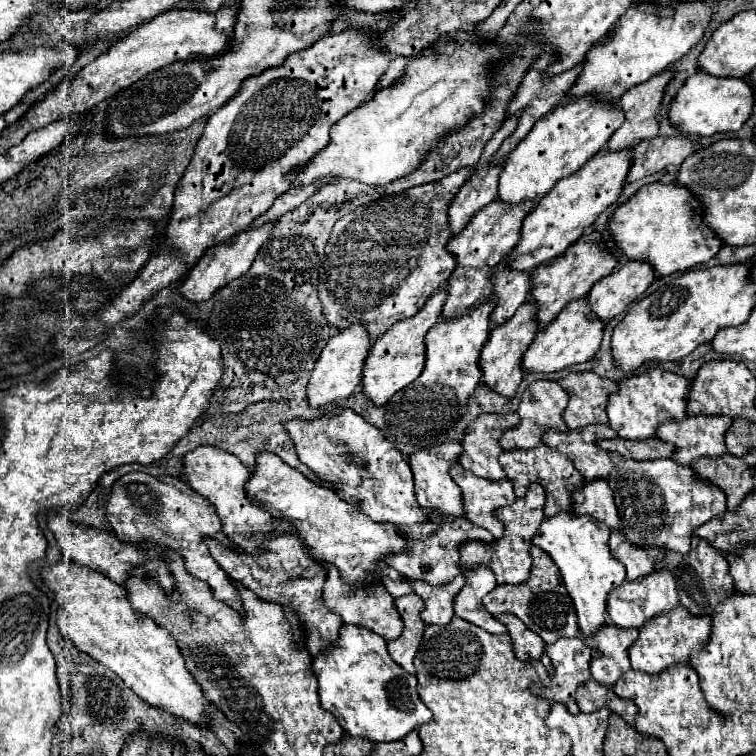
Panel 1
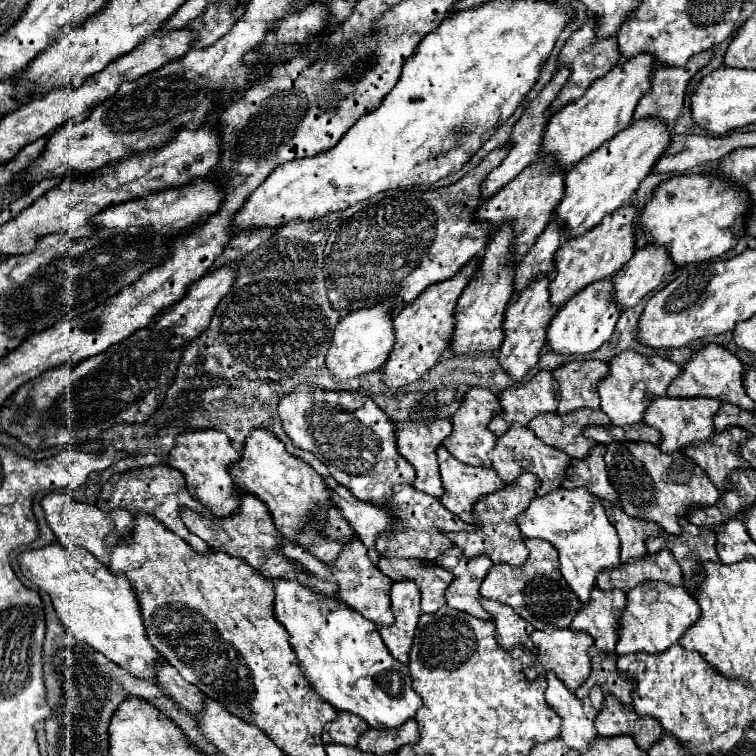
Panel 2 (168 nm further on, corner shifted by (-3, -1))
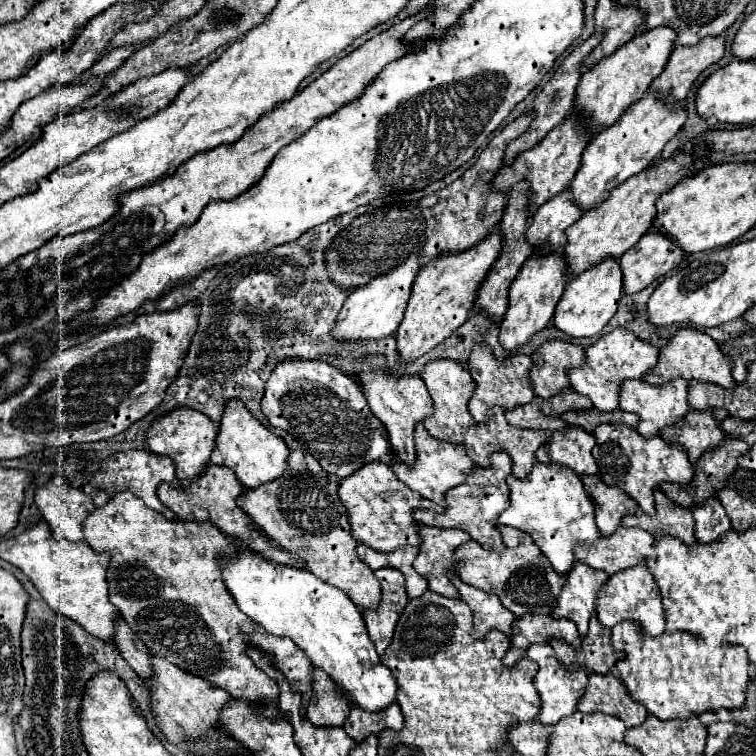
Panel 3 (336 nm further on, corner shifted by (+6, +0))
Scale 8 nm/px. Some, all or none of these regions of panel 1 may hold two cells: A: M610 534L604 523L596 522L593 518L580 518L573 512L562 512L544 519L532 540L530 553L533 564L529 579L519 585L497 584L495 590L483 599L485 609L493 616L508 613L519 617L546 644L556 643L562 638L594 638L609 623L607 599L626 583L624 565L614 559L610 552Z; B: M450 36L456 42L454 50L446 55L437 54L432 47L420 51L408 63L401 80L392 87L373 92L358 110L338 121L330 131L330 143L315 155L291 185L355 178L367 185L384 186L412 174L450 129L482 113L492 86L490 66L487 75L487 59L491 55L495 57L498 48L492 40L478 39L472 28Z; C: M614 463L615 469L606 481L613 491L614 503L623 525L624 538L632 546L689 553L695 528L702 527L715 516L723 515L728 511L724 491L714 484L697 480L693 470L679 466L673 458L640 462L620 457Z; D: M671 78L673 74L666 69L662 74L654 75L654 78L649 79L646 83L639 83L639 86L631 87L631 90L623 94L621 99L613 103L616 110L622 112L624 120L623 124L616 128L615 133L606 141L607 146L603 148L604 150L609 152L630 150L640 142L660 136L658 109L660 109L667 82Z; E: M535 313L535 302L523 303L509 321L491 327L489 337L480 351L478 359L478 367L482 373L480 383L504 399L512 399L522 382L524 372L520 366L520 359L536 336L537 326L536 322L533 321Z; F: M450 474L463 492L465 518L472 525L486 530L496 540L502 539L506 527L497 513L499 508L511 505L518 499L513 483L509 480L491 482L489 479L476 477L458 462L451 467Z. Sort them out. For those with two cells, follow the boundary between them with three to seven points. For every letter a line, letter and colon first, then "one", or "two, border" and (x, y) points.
A: two, border (532, 546), (540, 547), (558, 569), (566, 593), (574, 606), (580, 635)
B: one
C: one
D: one
E: one
F: one

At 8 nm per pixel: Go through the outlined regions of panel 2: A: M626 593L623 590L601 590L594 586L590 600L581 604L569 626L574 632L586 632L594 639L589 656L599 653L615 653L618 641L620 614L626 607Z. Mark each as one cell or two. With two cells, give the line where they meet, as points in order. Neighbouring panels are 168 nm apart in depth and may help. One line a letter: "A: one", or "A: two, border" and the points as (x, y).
A: one

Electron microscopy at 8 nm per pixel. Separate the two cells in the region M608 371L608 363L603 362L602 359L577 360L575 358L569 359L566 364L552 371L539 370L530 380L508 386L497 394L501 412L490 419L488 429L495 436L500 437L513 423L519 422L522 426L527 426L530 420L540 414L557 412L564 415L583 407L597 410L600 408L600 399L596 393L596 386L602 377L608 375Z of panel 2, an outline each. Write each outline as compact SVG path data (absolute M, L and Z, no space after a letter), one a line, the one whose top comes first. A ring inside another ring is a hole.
M569 359L566 364L552 370L552 377L559 385L557 414L568 414L578 408L600 408L596 393L598 382L608 375L608 363L600 360Z
M539 370L530 380L522 381L522 384L514 384L506 389L502 389L502 392L499 392L497 397L501 412L496 417L490 419L488 429L495 436L500 437L515 422L519 422L522 426L527 426L530 420L533 420L533 418L540 414L557 412L559 385L553 379L550 370Z

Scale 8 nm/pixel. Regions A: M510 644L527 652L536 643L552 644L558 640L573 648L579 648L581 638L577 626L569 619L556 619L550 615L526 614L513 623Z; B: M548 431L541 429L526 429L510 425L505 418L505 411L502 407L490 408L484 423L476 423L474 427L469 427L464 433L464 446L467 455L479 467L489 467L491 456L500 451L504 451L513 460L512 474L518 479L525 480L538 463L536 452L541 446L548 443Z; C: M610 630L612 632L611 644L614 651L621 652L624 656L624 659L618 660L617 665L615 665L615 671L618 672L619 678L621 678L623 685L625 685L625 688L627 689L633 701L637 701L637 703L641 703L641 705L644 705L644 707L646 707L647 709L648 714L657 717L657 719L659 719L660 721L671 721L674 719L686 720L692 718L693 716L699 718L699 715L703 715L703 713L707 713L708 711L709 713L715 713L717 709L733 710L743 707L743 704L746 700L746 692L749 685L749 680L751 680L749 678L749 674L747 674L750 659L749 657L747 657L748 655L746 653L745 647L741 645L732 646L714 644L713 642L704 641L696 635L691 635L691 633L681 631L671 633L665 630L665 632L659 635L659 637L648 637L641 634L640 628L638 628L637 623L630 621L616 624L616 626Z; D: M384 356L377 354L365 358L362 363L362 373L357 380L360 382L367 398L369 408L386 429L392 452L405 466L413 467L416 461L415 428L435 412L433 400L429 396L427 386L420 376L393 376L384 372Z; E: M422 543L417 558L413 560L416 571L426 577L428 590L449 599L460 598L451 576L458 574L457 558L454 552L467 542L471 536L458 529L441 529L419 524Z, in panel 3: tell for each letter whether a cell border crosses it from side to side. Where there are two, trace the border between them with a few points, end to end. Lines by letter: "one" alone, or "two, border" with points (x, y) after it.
A: one
B: one
C: one
D: one
E: one

